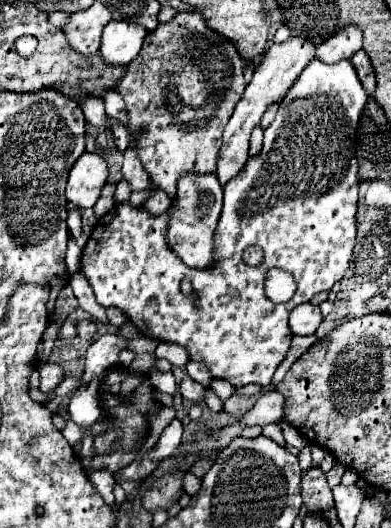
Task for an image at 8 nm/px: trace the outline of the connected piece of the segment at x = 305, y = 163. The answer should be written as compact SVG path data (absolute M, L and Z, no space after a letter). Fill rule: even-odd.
M313 58L305 70L299 74L299 80L293 82L293 88L289 88L289 92L285 94L285 100L281 100L279 104L279 110L277 110L277 116L275 120L265 128L265 138L263 138L263 148L257 156L251 156L245 164L245 168L225 184L223 188L223 212L221 212L221 218L219 218L219 224L217 224L217 234L215 234L215 262L209 266L209 268L189 268L187 264L183 262L173 254L165 236L167 231L167 224L169 216L167 213L163 213L159 216L151 216L147 210L143 210L141 206L135 208L131 206L129 202L123 202L123 204L117 204L113 206L95 226L95 230L91 232L91 238L87 242L87 246L83 248L83 258L81 258L81 272L87 276L87 280L91 282L93 286L93 292L95 292L95 298L101 306L109 308L109 306L115 306L119 308L139 330L141 336L145 338L153 338L153 340L159 340L159 342L171 342L171 344L179 344L187 350L189 354L189 360L191 362L203 362L207 364L209 368L209 374L213 378L221 378L221 380L227 380L229 384L233 384L235 388L239 386L245 386L245 384L261 384L261 386L269 386L271 384L271 378L273 378L273 372L277 370L277 366L283 362L289 346L291 346L291 330L289 330L289 312L303 304L303 302L309 302L313 294L317 292L323 292L323 290L331 290L335 282L339 282L347 268L349 268L349 262L351 262L351 256L353 256L353 246L355 246L355 214L357 214L357 194L359 194L359 164L357 164L357 156L355 156L355 138L357 138L357 128L359 128L359 118L361 118L361 112L367 104L367 92L365 88L361 86L359 78L357 78L357 72L353 68L353 64L349 60L341 60L341 62L335 62L335 64L325 64L317 58ZM249 246L259 246L263 248L263 260L261 264L257 266L249 266L243 262L241 254L245 248ZM271 268L281 268L289 274L293 274L295 278L295 284L297 284L297 290L293 294L293 298L285 304L275 304L271 302L267 296L265 296L265 274L271 270ZM183 278L189 278L191 280L191 286L195 290L195 298L193 296L185 296L181 294L179 290L179 284Z

